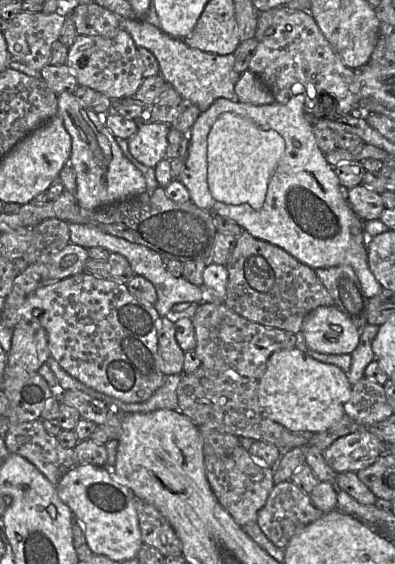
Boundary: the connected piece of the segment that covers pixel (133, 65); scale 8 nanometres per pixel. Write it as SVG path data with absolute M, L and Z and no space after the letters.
M122 28L111 37L78 35L69 48L66 65L79 85L97 90L112 100L120 100L135 94L145 79L137 49L132 36Z

